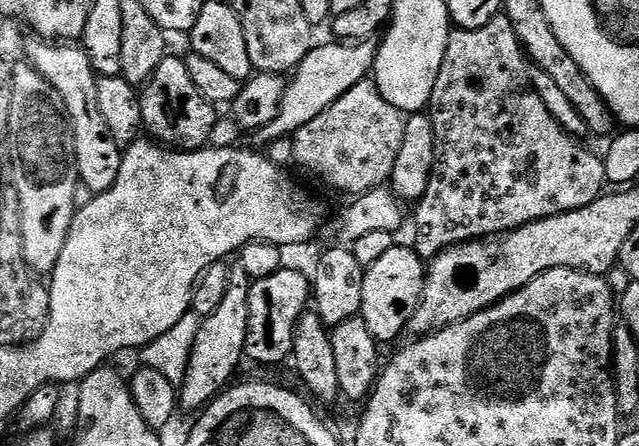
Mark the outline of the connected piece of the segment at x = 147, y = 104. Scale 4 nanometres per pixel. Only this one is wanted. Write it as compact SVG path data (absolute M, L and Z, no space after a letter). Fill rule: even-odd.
M166 57L152 72L149 82L141 87L142 125L153 141L180 151L200 150L209 143L212 128L218 123L219 111L200 96L192 76L188 76L185 61Z

